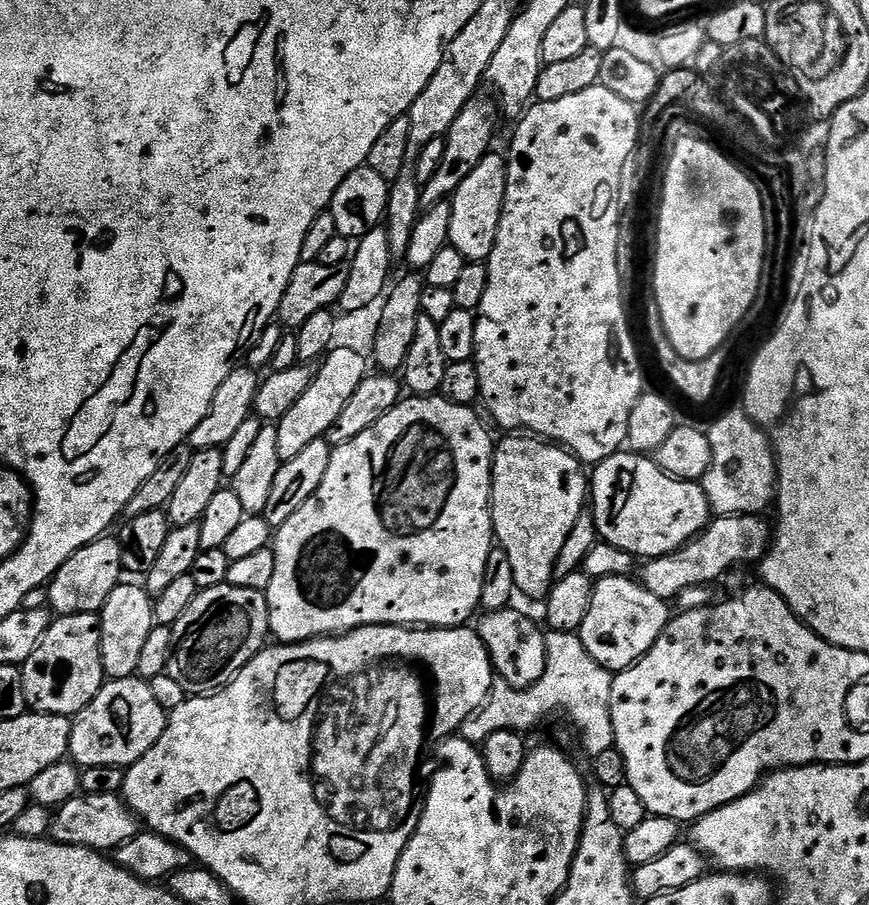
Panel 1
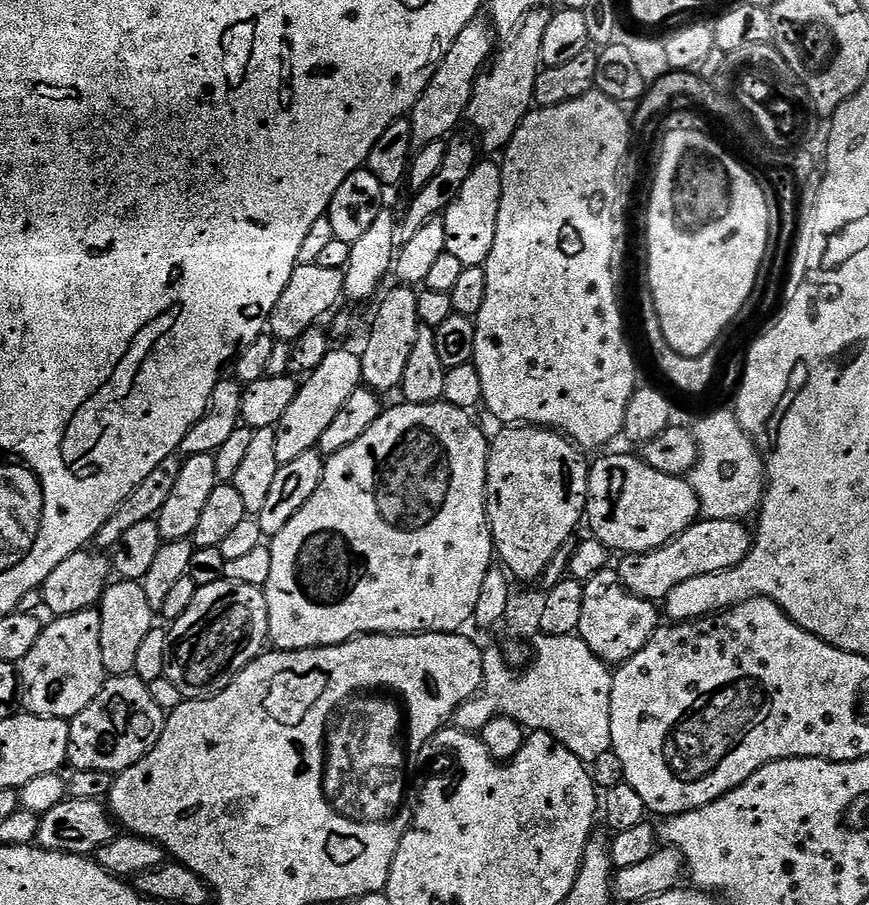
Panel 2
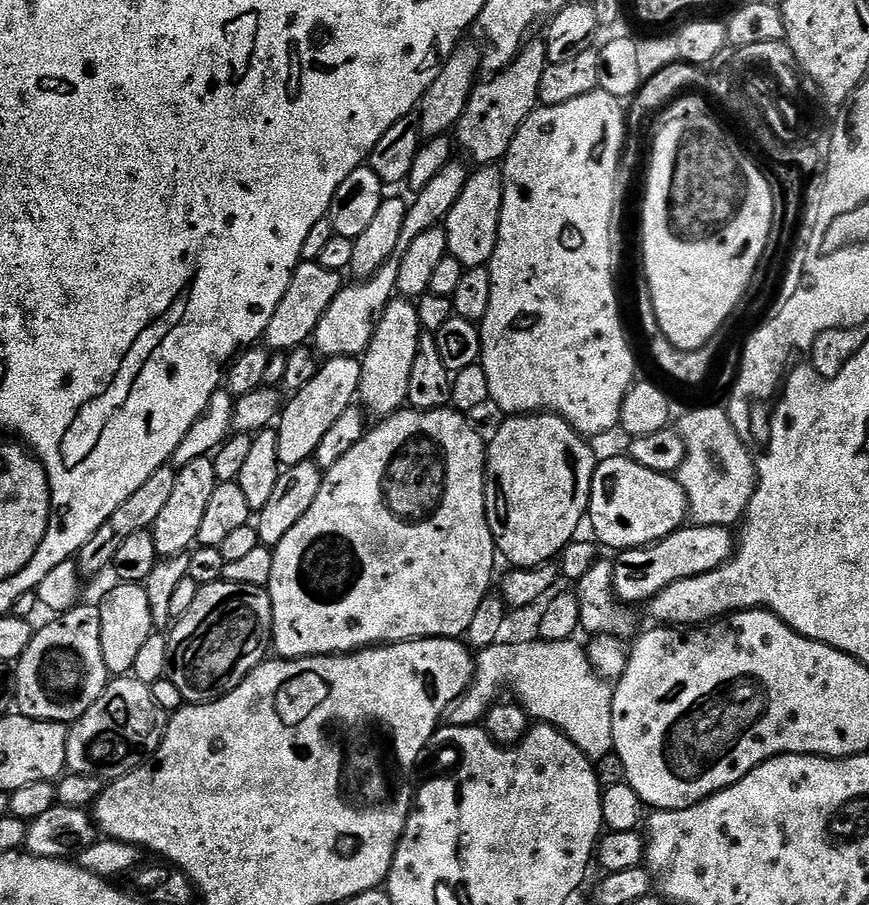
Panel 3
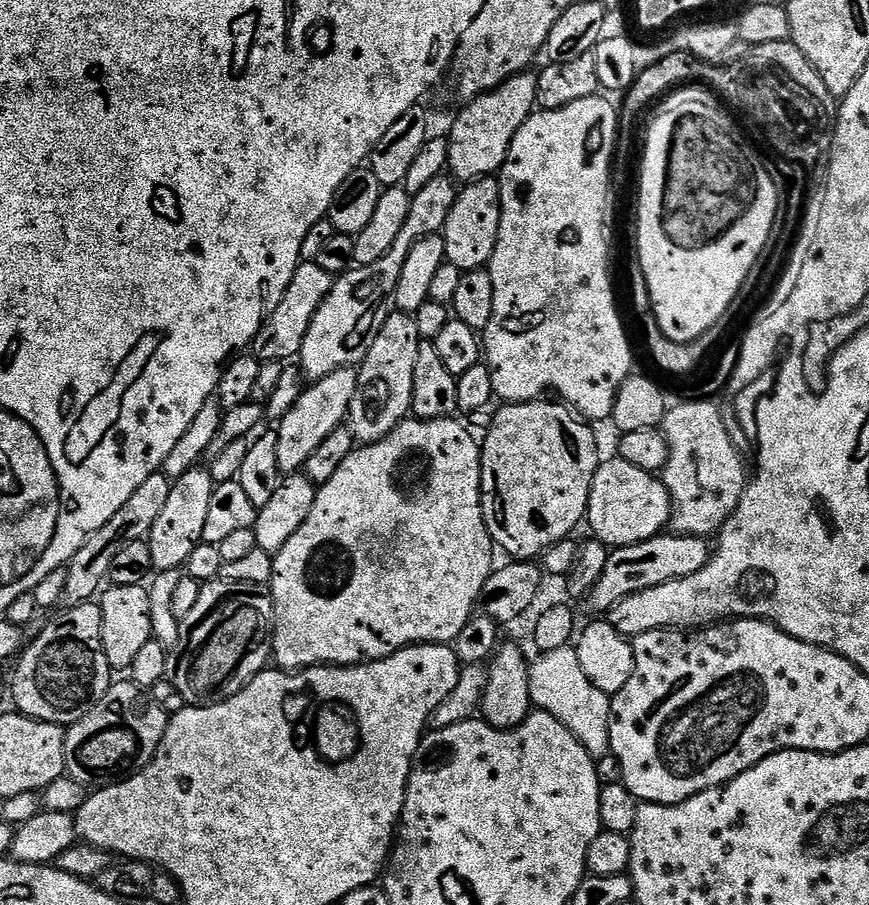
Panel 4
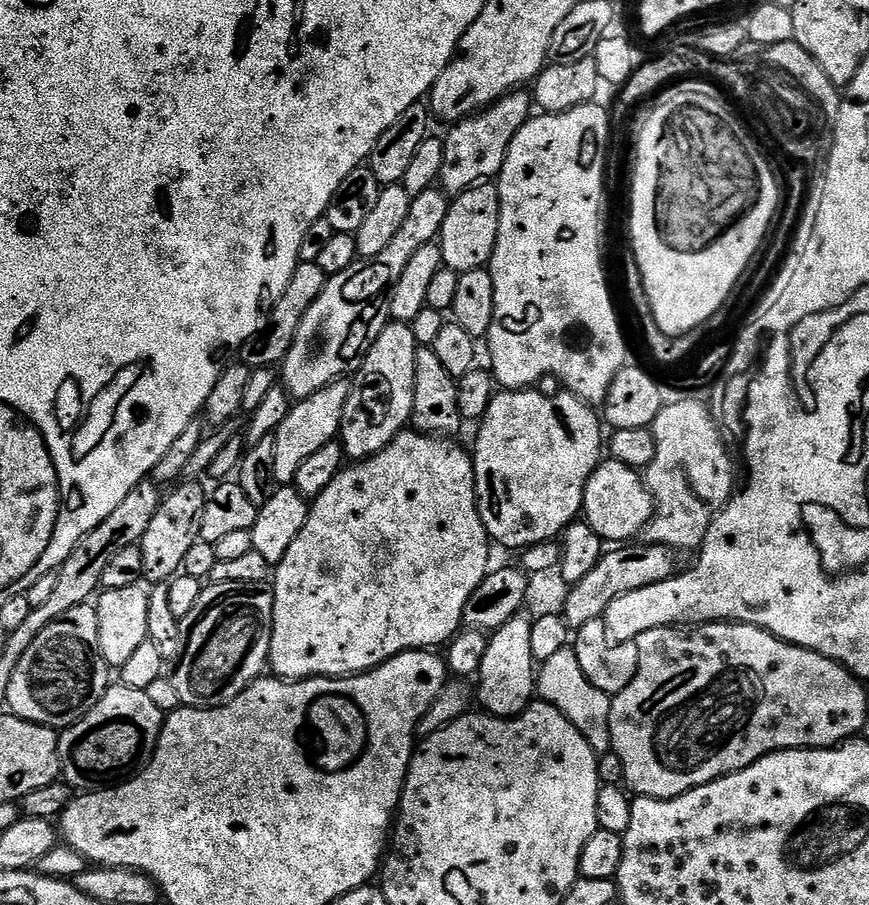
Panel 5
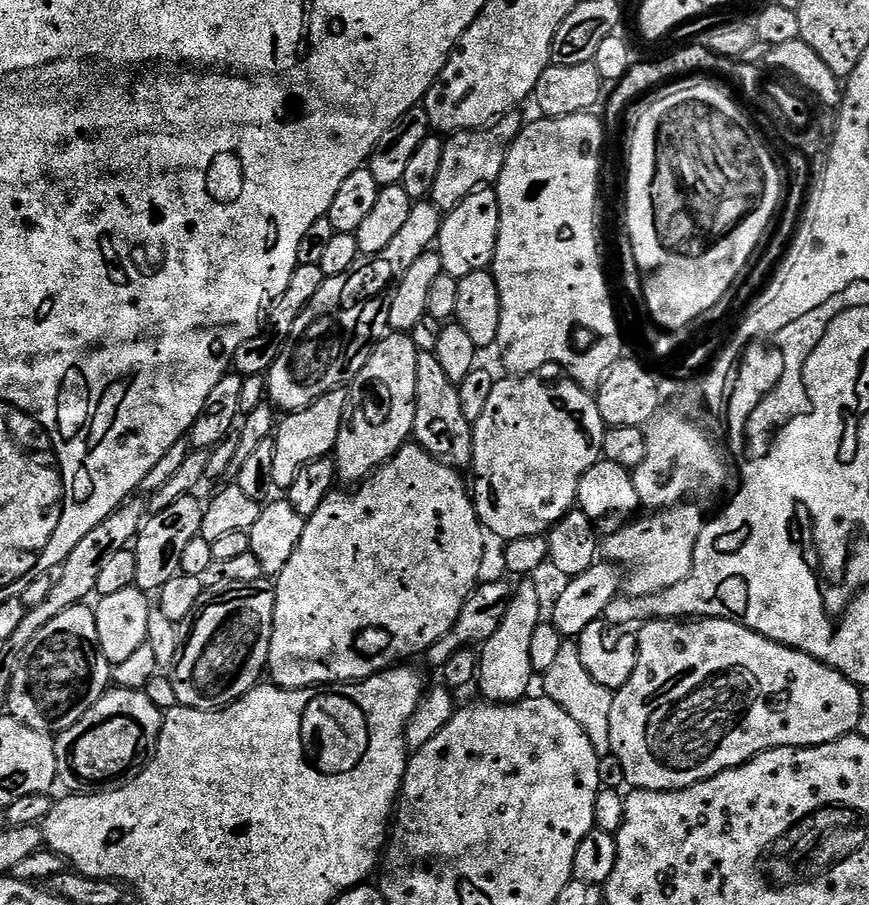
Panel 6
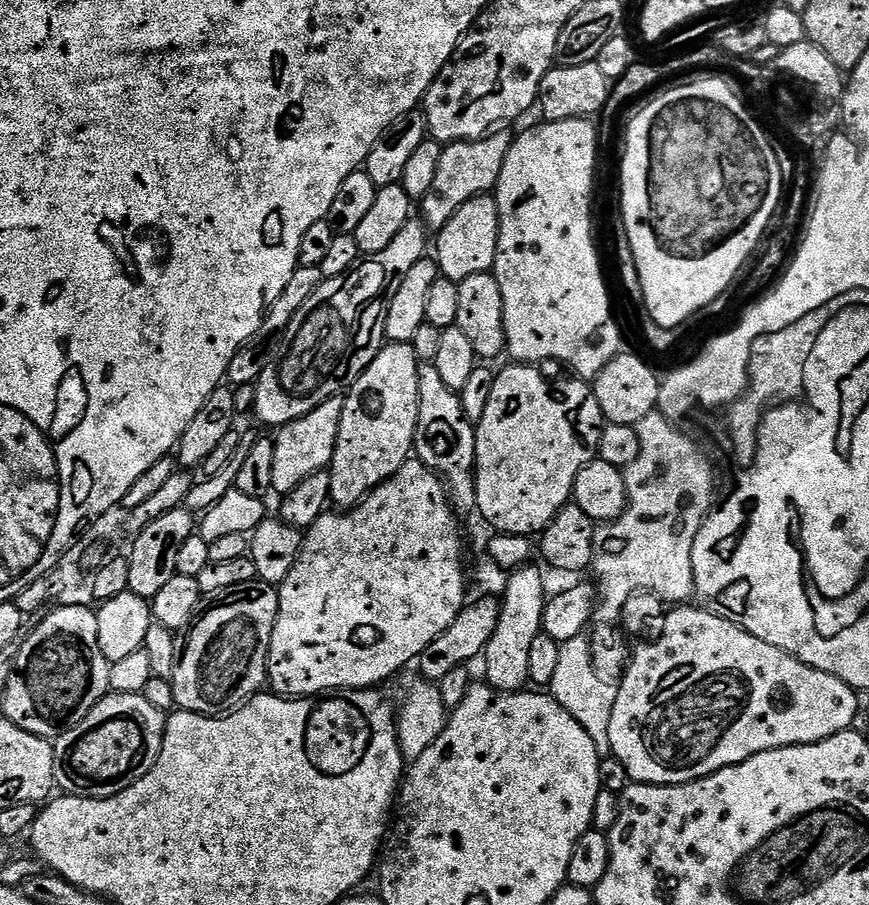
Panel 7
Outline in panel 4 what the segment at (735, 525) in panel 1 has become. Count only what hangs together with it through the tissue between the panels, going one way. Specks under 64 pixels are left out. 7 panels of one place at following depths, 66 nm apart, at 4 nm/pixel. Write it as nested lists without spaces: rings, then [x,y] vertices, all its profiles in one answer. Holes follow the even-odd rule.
[[[661,534],[625,548],[611,549],[606,566],[598,582],[588,593],[586,603],[594,611],[600,612],[596,614],[608,614],[625,596],[645,592],[666,582],[690,578],[690,574],[698,574],[698,570],[708,565],[708,560],[714,551],[713,545],[708,543],[709,541],[702,536]]]

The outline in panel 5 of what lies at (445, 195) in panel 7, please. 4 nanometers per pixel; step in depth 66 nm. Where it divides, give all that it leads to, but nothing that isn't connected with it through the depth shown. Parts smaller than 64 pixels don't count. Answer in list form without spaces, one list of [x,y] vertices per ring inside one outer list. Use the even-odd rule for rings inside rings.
[[[517,90],[508,92],[501,100],[495,100],[489,108],[482,108],[464,120],[453,123],[449,127],[452,129],[449,130],[448,136],[443,137],[444,153],[439,187],[447,192],[449,197],[455,198],[470,187],[499,177],[506,162],[506,154],[510,150],[510,142],[514,142],[514,134],[522,130],[533,112],[533,93]]]

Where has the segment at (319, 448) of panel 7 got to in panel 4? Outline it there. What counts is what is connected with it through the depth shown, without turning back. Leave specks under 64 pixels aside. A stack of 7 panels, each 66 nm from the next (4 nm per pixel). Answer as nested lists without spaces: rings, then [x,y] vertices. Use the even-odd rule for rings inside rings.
[[[355,367],[339,368],[326,378],[311,381],[303,389],[301,396],[290,412],[278,422],[275,429],[278,438],[278,466],[281,473],[296,474],[303,469],[304,464],[330,438],[336,428],[341,427],[348,419],[350,402],[354,398],[354,390],[358,386],[358,371]]]

